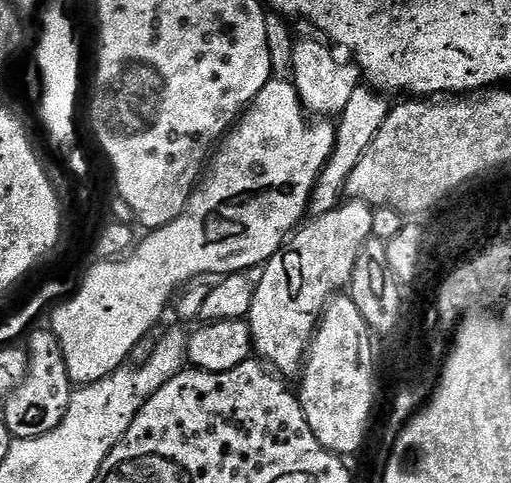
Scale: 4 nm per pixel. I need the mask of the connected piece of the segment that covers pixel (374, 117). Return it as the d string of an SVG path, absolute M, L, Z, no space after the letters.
M361 84L353 92L349 104L345 104L342 114L338 115L335 148L321 172L319 183L315 185L315 190L311 194L309 207L311 218L320 218L325 216L325 212L333 212L344 201L345 195L348 193L349 176L353 176L353 168L357 168L357 164L361 164L361 156L365 156L369 144L373 144L377 132L381 132L381 124L385 124L387 119L389 103L382 96L384 95L378 89Z

